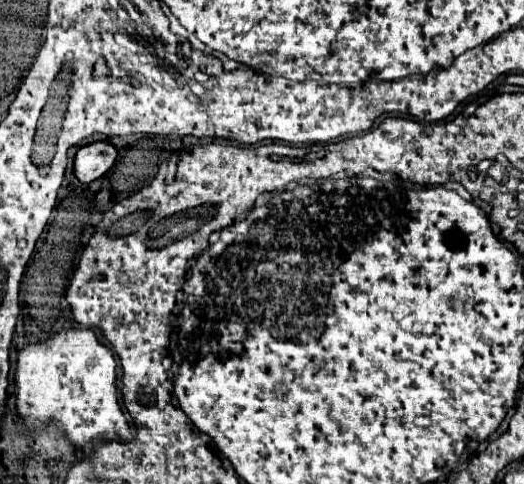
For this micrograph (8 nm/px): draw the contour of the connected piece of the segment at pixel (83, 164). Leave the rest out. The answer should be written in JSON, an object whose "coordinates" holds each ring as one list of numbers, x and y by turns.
{"coordinates":[[90,143,78,149,74,157,74,175,80,183,90,183,98,177,102,177,116,161,116,149,106,143]]}

